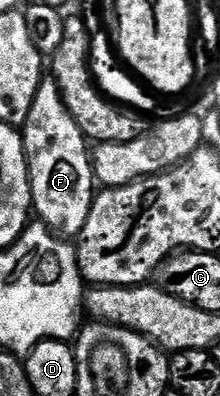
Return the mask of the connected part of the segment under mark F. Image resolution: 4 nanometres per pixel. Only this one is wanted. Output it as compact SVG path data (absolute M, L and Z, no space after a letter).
M53 79L42 80L36 91L36 99L32 99L32 111L28 111L28 119L26 124L21 126L20 132L30 172L30 199L37 220L63 238L77 238L88 219L90 208L96 196L94 163L88 139L80 131L76 119L72 119L72 111L68 111L57 81Z

